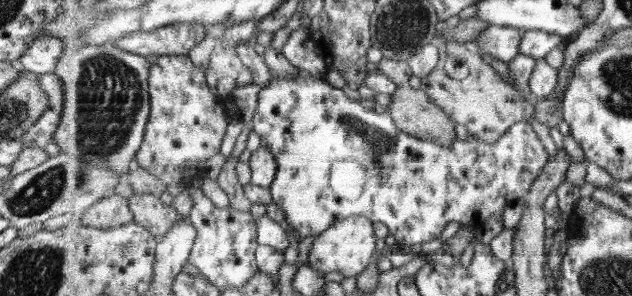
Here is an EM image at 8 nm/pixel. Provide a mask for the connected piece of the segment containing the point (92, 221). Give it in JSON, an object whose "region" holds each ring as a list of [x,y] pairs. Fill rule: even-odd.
{"region":[[[114,194],[100,199],[76,220],[84,226],[102,229],[121,227],[132,221],[134,214],[128,206],[128,199]]]}

